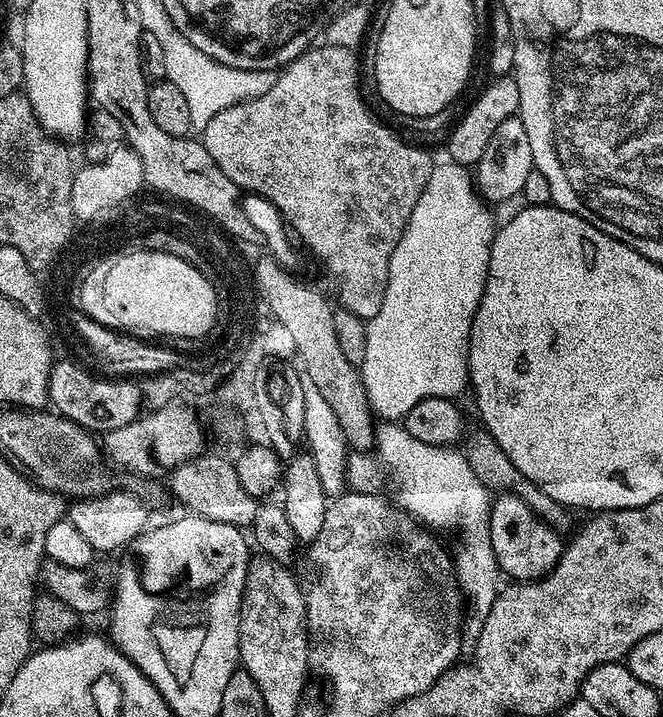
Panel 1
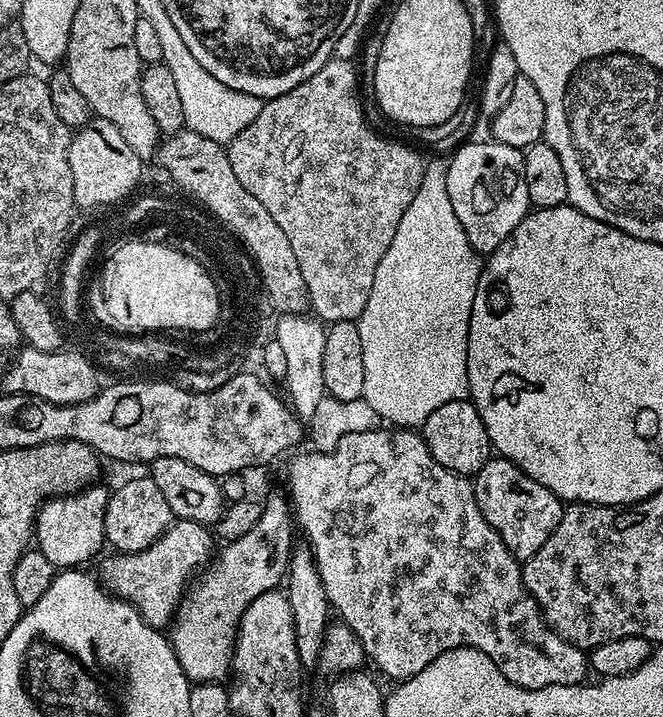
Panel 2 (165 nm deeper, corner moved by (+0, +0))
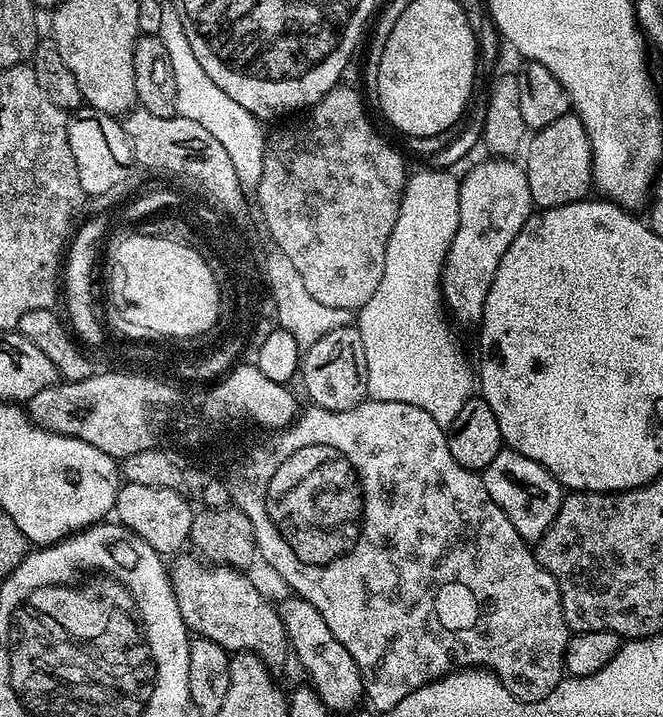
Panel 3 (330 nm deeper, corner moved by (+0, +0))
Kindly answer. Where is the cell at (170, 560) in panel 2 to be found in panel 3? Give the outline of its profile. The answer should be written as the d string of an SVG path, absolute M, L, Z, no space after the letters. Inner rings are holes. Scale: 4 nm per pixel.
M180 554L176 560L170 564L170 579L174 598L178 602L178 610L184 619L184 625L188 627L189 633L196 636L205 636L214 642L218 642L230 654L238 652L253 652L260 657L269 669L277 670L290 660L290 645L288 635L284 629L284 623L279 611L270 601L264 600L264 596L247 580L243 571L226 568L223 566L213 566L195 555L184 556Z

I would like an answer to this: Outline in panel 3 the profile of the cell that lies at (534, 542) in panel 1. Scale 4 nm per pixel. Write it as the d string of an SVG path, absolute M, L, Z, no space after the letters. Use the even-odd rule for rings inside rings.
M511 450L500 451L498 458L484 468L482 479L492 501L510 518L521 538L529 542L540 540L550 530L550 522L554 522L566 495L565 489L541 464Z

